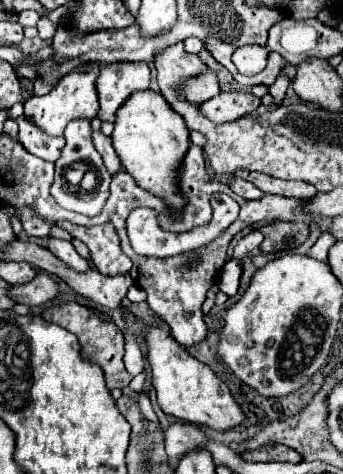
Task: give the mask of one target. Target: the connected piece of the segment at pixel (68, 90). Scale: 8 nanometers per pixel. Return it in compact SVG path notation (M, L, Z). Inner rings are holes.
M87 63L85 71L75 69L75 71L67 73L63 77L63 81L49 95L43 95L43 97L33 95L31 99L27 99L23 115L27 119L33 119L33 123L37 123L37 127L41 127L41 131L45 131L51 137L63 135L67 123L73 121L73 119L89 119L89 121L93 121L97 117L97 111L99 111L97 91L95 91L97 75L99 75L99 65L97 63Z

